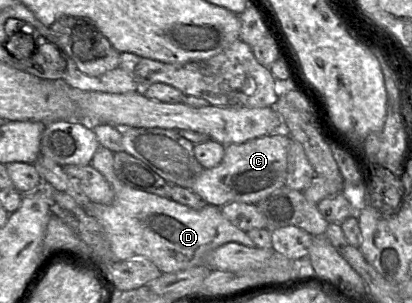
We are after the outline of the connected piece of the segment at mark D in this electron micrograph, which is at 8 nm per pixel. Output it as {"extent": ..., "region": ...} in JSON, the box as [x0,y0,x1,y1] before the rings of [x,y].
{"extent":[82,145,256,273],"region":[[[100,145],[90,163],[112,187],[112,203],[104,205],[90,202],[82,208],[103,227],[114,261],[146,257],[162,273],[172,273],[204,264],[208,252],[226,243],[256,247],[247,233],[229,222],[217,206],[207,204],[201,210],[194,210],[170,198],[127,186],[115,174],[113,156],[112,151]]]}

